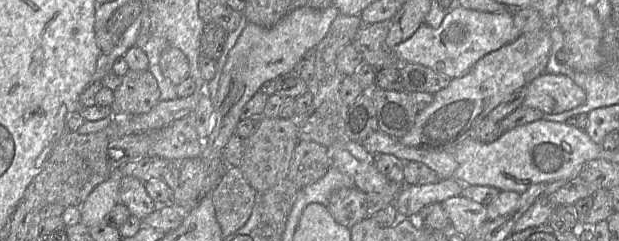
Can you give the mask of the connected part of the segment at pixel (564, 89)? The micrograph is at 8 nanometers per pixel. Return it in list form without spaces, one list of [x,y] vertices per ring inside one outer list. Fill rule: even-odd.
[[[544,72],[525,86],[521,106],[544,114],[559,114],[582,105],[585,100],[585,91],[571,78]]]

